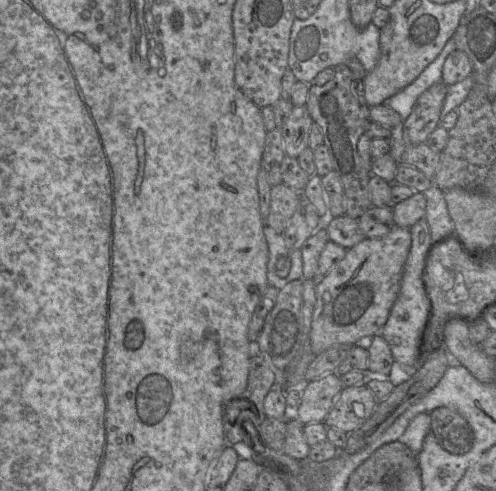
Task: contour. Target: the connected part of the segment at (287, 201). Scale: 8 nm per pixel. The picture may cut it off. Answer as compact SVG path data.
M284 183L271 188L270 212L266 224L277 233L283 234L296 211L301 193Z

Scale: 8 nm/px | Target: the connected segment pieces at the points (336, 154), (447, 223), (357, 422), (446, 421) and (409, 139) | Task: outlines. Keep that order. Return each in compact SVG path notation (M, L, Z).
M345 65L335 67L334 77L324 85L311 84L306 108L323 134L323 144L327 147L343 185L345 196L345 216L358 219L373 204L369 191L371 170L365 167L358 153L359 138L366 132L369 123L369 109L364 97L364 82L357 78L350 68Z
M432 184L423 192L426 199L425 218L429 226L432 243L455 239L454 226L448 212L444 192Z
M366 385L344 387L326 416L324 424L346 433L352 432L372 415L377 402Z
M437 407L429 413L430 431L443 449L454 455L467 453L474 443L469 423L449 407Z
M439 82L419 96L410 115L402 123L403 138L407 143L425 143L428 136L440 125L446 93L447 85Z

